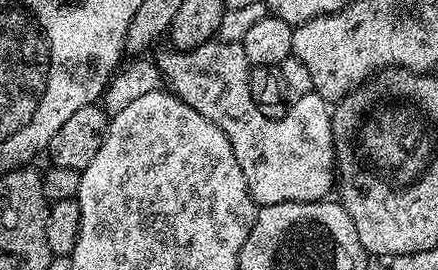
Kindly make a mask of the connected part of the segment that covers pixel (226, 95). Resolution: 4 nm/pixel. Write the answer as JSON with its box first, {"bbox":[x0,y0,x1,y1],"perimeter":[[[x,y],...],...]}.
{"bbox":[154,38,338,206],"perimeter":[[[213,38],[207,44],[183,50],[165,46],[160,53],[155,53],[154,59],[156,67],[160,69],[175,96],[186,102],[186,106],[194,106],[194,110],[198,110],[202,118],[210,118],[210,122],[214,122],[214,126],[218,126],[222,134],[230,138],[230,146],[234,146],[234,158],[238,158],[238,166],[242,166],[246,186],[257,206],[282,202],[314,202],[325,199],[331,188],[333,191],[338,177],[329,101],[310,91],[304,96],[296,96],[289,103],[285,116],[262,114],[262,110],[254,106],[254,98],[250,98],[250,65],[244,58],[243,43],[228,44],[224,40]]]}

